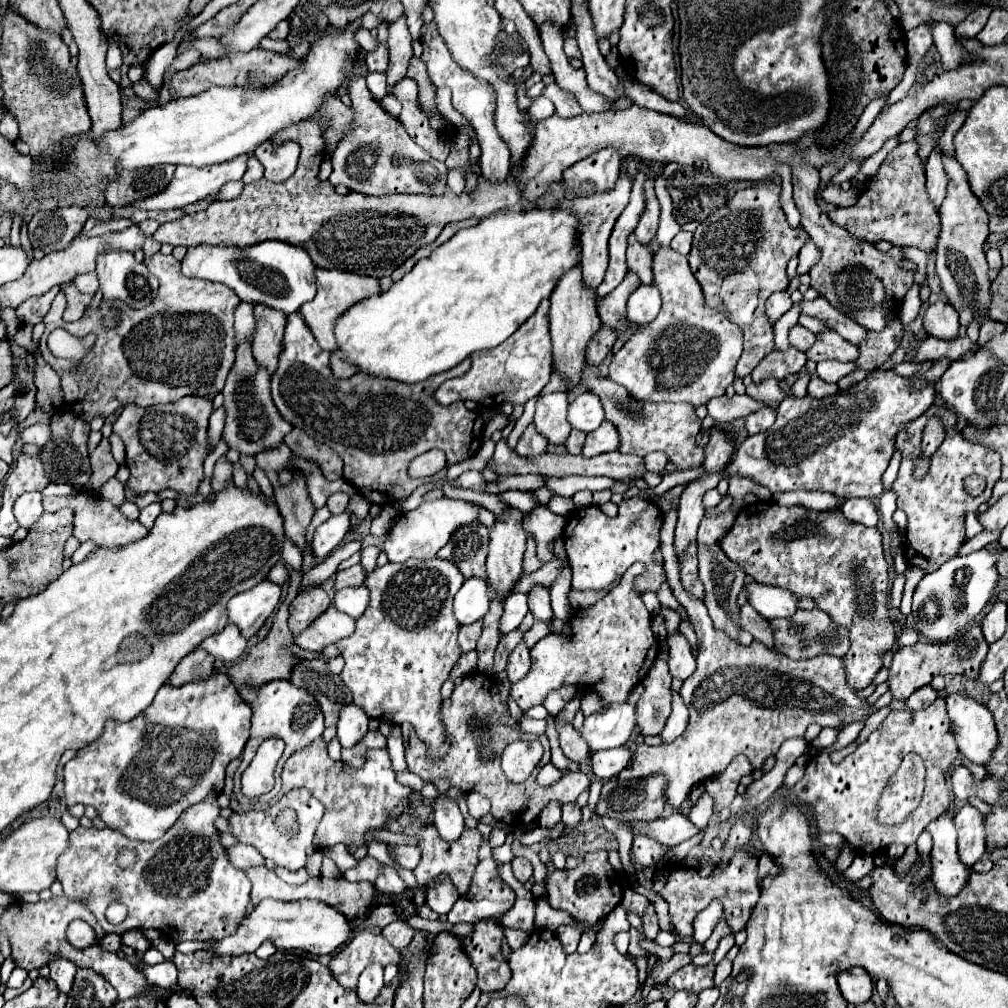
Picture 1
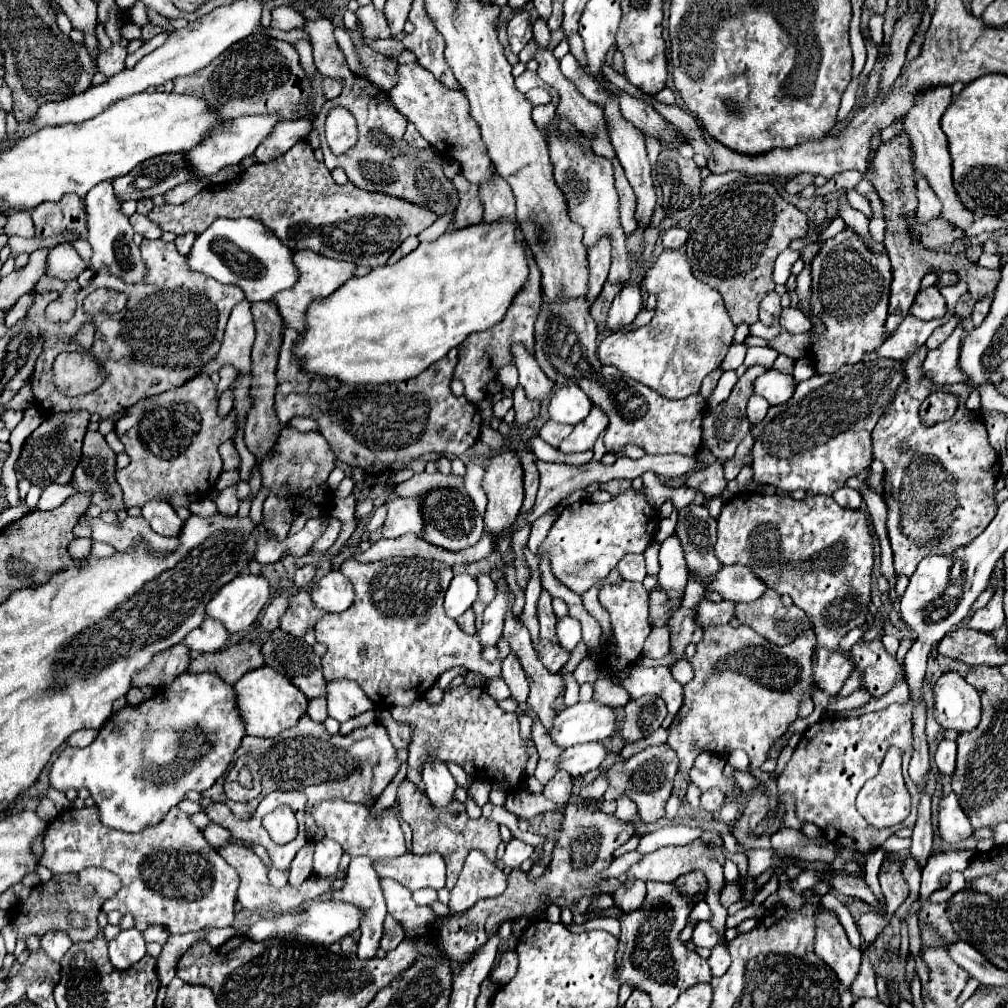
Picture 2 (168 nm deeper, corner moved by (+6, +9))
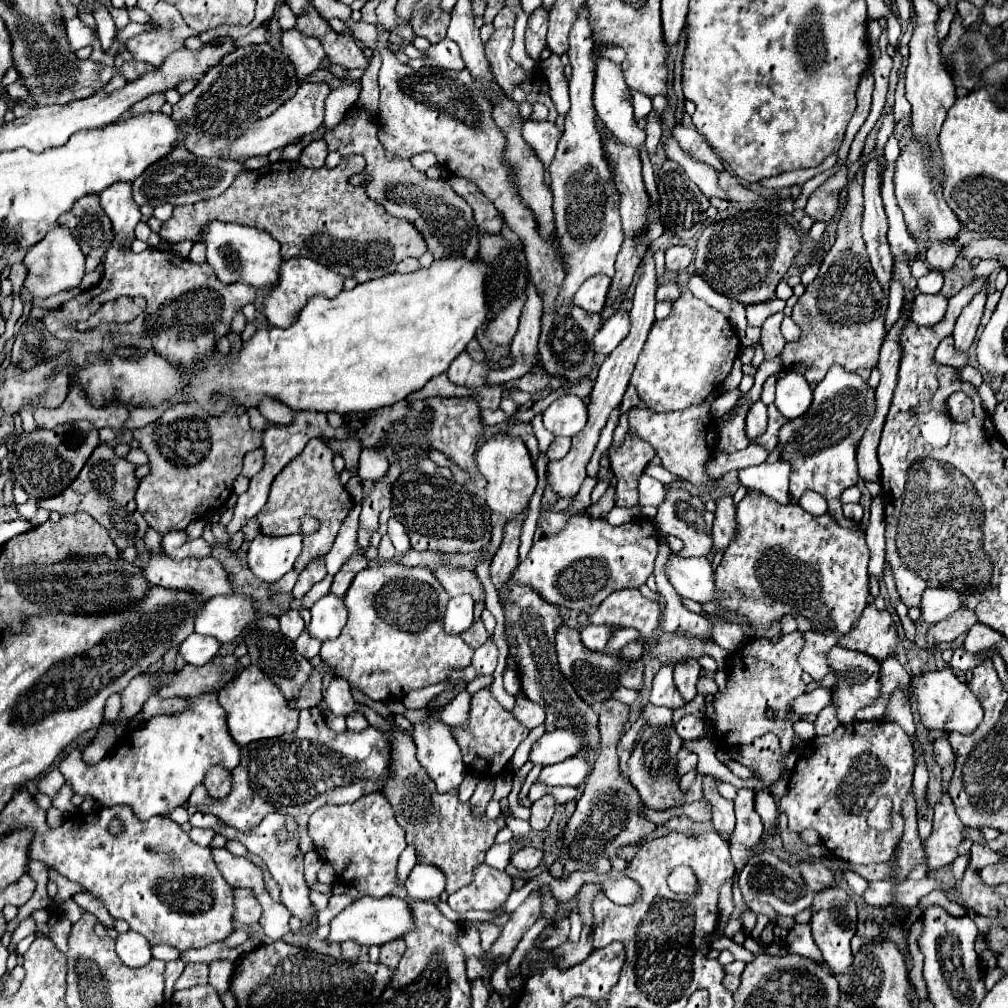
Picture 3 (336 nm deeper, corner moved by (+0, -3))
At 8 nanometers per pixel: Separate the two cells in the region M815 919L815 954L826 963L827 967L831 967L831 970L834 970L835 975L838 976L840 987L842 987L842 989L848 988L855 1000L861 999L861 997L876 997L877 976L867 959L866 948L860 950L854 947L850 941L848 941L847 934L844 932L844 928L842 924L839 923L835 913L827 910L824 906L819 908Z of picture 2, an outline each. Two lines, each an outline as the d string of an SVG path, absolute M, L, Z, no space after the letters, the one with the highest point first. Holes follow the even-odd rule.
M824 906L819 908L815 919L815 954L826 963L827 967L831 967L831 970L834 970L835 975L838 976L840 987L847 989L852 986L852 983L858 977L858 973L860 973L863 949L860 950L854 947L848 941L847 934L844 932L844 928L839 923L835 913L827 910Z
M864 948L863 956L861 958L860 973L858 973L858 977L856 977L852 986L848 988L852 993L852 997L855 1000L861 999L861 997L876 997L876 977L875 971L872 969L870 962L867 959L867 950Z

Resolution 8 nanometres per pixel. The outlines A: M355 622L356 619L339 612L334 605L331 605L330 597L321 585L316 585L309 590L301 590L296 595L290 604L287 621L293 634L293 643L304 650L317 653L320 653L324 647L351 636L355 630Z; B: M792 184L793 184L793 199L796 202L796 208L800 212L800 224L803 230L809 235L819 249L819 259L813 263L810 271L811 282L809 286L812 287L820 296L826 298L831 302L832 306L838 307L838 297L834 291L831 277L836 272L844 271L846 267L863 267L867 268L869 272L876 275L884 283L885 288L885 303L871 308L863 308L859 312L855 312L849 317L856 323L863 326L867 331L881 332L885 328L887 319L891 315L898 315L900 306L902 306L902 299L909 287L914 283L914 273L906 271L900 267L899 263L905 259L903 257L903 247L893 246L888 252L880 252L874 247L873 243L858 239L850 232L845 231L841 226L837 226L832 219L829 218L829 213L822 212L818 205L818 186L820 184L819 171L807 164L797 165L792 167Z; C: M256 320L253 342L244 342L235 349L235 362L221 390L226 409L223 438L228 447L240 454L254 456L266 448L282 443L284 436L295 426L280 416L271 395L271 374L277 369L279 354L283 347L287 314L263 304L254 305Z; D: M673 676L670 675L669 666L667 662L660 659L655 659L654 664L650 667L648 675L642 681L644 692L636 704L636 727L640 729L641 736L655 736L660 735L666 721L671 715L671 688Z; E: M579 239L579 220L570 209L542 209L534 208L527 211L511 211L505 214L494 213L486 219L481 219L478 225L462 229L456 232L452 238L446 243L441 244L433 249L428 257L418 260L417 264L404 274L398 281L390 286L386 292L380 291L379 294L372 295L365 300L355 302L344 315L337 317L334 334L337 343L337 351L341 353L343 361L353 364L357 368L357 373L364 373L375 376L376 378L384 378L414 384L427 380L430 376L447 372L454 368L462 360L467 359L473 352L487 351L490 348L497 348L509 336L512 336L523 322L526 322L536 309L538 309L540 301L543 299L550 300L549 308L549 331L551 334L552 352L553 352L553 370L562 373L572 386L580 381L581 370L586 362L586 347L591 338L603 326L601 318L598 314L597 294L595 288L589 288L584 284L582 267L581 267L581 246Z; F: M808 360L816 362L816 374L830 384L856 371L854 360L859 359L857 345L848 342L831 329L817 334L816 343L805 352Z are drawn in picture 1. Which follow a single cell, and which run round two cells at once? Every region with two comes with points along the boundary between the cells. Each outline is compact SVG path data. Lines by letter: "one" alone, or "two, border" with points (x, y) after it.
A: two, border (330, 604), (306, 628), (293, 636)
B: one
C: two, border (251, 343), (250, 348), (253, 358), (270, 375)
D: one
E: two, border (579, 261), (556, 281), (554, 289), (548, 296), (549, 298)
F: two, border (817, 363), (821, 359), (836, 359), (851, 364)

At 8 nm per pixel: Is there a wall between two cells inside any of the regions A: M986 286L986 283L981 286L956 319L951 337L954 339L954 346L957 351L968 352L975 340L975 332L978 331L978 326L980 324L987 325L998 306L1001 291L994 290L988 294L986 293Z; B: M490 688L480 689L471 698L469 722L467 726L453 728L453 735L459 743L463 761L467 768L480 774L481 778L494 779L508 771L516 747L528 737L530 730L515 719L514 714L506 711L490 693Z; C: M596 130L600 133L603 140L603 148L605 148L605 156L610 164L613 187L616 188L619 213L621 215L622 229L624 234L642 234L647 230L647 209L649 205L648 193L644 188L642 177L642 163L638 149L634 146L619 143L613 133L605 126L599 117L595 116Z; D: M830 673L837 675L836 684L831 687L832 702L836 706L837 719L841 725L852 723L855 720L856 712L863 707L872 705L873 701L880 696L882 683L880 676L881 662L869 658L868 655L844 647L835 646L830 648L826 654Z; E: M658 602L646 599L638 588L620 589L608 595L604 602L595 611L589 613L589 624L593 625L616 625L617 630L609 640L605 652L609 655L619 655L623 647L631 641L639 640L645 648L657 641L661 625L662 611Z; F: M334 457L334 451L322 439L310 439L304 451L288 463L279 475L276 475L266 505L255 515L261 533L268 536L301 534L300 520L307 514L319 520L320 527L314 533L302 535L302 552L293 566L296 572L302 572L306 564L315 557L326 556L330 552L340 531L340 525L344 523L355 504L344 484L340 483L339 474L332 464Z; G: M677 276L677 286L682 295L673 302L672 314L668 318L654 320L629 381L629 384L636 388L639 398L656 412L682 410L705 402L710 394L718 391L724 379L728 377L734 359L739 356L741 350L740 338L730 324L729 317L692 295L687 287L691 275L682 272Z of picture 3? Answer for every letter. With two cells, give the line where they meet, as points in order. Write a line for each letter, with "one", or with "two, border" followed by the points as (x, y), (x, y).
A: two, border (988, 294), (980, 319), (981, 323)
B: one
C: one
D: one
E: two, border (617, 628), (633, 627), (640, 634), (638, 639)
F: one
G: one

